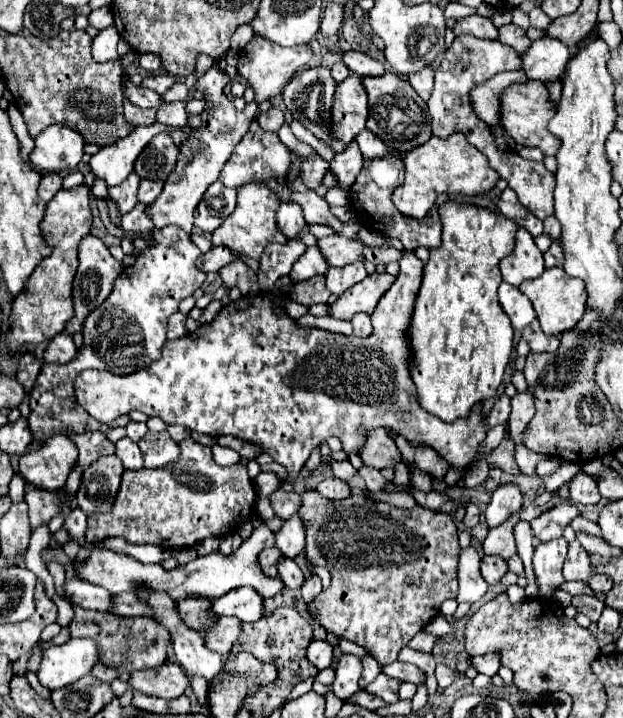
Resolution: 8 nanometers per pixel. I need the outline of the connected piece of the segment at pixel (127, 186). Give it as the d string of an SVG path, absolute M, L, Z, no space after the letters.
M133 172L119 186L113 186L109 190L109 196L119 204L119 212L121 214L127 214L137 204L137 188L139 188L139 182L141 182L141 178Z

